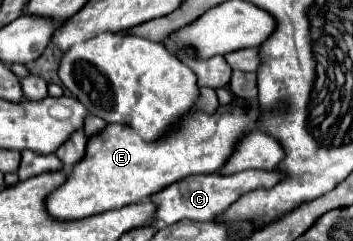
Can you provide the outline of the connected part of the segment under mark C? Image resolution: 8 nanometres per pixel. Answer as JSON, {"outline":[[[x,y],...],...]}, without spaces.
{"outline":[[[244,170],[244,172],[236,172],[236,174],[204,174],[200,176],[188,176],[180,182],[170,184],[168,188],[160,190],[158,194],[152,196],[152,202],[158,204],[158,212],[156,218],[164,224],[174,224],[180,220],[196,220],[196,222],[212,222],[216,220],[220,214],[224,214],[230,204],[234,204],[240,194],[258,190],[258,188],[272,188],[276,186],[280,180],[284,178],[282,172],[278,170]]]}

